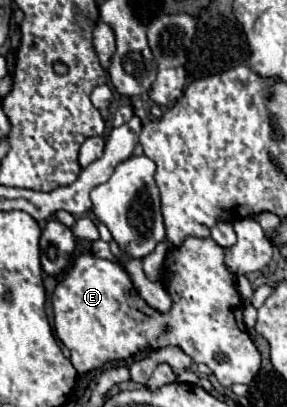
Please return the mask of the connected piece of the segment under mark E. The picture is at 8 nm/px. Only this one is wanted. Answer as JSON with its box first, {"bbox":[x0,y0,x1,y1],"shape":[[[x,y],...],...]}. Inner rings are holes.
{"bbox":[52,237,260,387],"shape":[[[186,237],[180,247],[168,251],[162,263],[162,285],[172,297],[172,307],[170,311],[162,313],[150,307],[140,297],[134,283],[130,281],[128,271],[122,269],[118,263],[100,259],[94,253],[82,253],[74,261],[72,269],[62,277],[52,295],[54,329],[64,347],[68,347],[70,361],[76,367],[76,371],[88,373],[110,361],[126,361],[140,351],[174,345],[180,347],[194,363],[206,363],[224,387],[232,387],[234,383],[252,383],[260,369],[260,353],[254,347],[242,321],[244,301],[236,289],[236,275],[224,263],[224,255],[226,247],[212,241],[212,237]]]}

